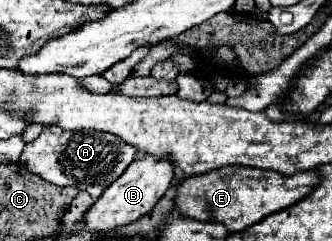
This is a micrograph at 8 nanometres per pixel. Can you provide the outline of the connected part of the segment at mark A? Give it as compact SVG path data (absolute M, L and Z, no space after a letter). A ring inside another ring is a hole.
M45 126L41 136L29 142L23 148L21 164L27 166L29 172L37 174L45 182L55 186L75 186L77 190L87 190L95 200L103 194L115 178L119 178L127 166L135 160L137 148L121 142L121 138L97 130L81 130L81 132L67 132L59 126Z

